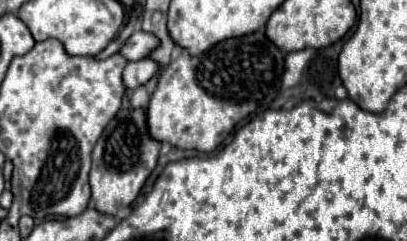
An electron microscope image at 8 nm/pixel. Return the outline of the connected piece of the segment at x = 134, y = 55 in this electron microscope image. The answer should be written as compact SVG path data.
M135 31L127 43L123 45L121 53L129 59L129 61L137 61L147 57L153 49L159 47L159 39L153 33L145 33L145 31Z

